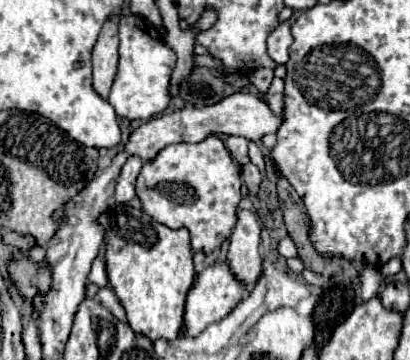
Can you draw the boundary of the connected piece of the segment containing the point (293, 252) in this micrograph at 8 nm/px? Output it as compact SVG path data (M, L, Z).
M289 236L282 239L278 245L278 253L285 259L298 256L297 247L295 247L293 239L291 239Z

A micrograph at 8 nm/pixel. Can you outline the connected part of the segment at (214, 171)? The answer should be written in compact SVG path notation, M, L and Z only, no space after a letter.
M215 135L207 137L201 143L177 143L167 145L157 153L157 157L151 163L145 163L139 177L137 177L137 197L141 199L143 211L151 215L155 221L167 227L185 227L191 233L191 247L193 251L205 251L211 253L213 249L221 247L221 243L231 235L231 229L235 225L235 211L241 201L241 179L239 171L225 149L223 141Z

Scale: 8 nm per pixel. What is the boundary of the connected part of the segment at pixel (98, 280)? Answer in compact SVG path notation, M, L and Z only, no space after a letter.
M97 257L93 261L93 267L91 267L91 283L95 283L97 287L105 287L109 281L107 281L107 265L105 265L105 259L103 257Z

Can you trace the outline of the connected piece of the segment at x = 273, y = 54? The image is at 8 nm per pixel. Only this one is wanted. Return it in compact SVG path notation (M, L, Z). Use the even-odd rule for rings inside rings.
M281 23L267 39L267 47L269 47L269 57L277 63L283 65L289 59L289 45L293 43L293 35L291 35L290 23Z

